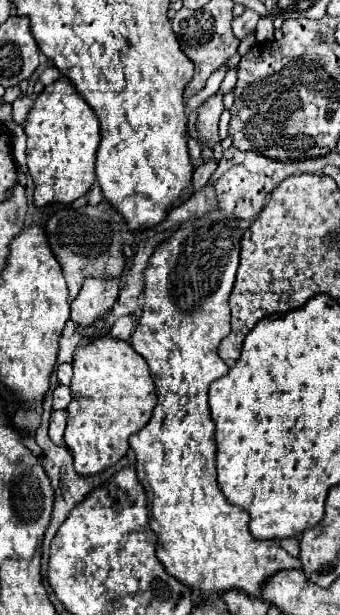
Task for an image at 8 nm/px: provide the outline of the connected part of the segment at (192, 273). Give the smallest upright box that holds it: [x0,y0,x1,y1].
[129,210,301,598]

